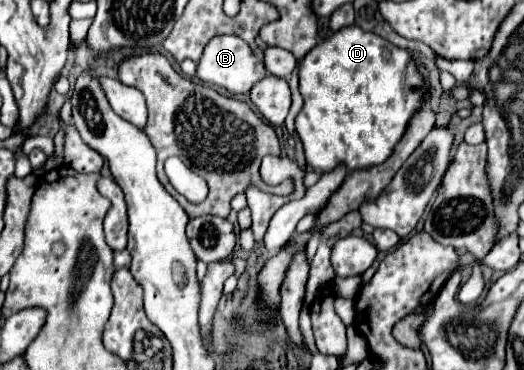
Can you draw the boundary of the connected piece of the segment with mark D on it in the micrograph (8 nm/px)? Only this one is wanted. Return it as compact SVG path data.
M356 24L324 38L300 64L300 94L304 106L296 118L296 130L304 144L306 162L322 172L330 172L330 168L336 168L340 162L346 164L348 170L382 164L390 156L394 144L402 138L410 116L420 108L422 92L424 80L408 50L386 42L374 32L364 32Z

